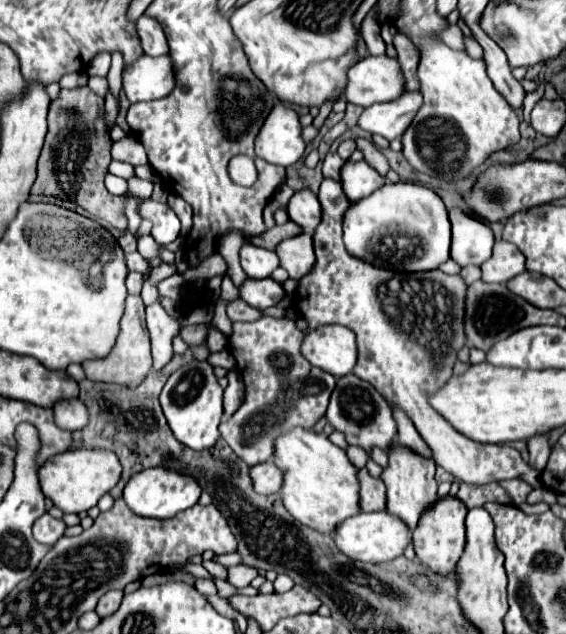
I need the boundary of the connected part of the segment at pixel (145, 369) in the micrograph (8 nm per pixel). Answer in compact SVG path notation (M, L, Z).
M139 295L127 297L125 315L121 319L121 333L119 333L115 349L109 353L109 357L85 361L83 369L85 369L87 379L91 379L91 381L125 385L129 389L135 389L147 377L147 373L151 371L151 343L149 343L149 331L145 327L145 305Z

